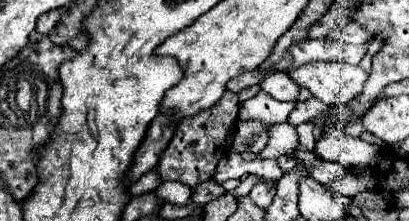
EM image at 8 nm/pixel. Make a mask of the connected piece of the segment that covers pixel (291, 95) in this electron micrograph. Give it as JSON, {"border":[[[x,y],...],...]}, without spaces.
{"border":[[[271,73],[261,81],[261,89],[267,91],[277,101],[297,101],[299,87],[289,79],[287,73]]]}

